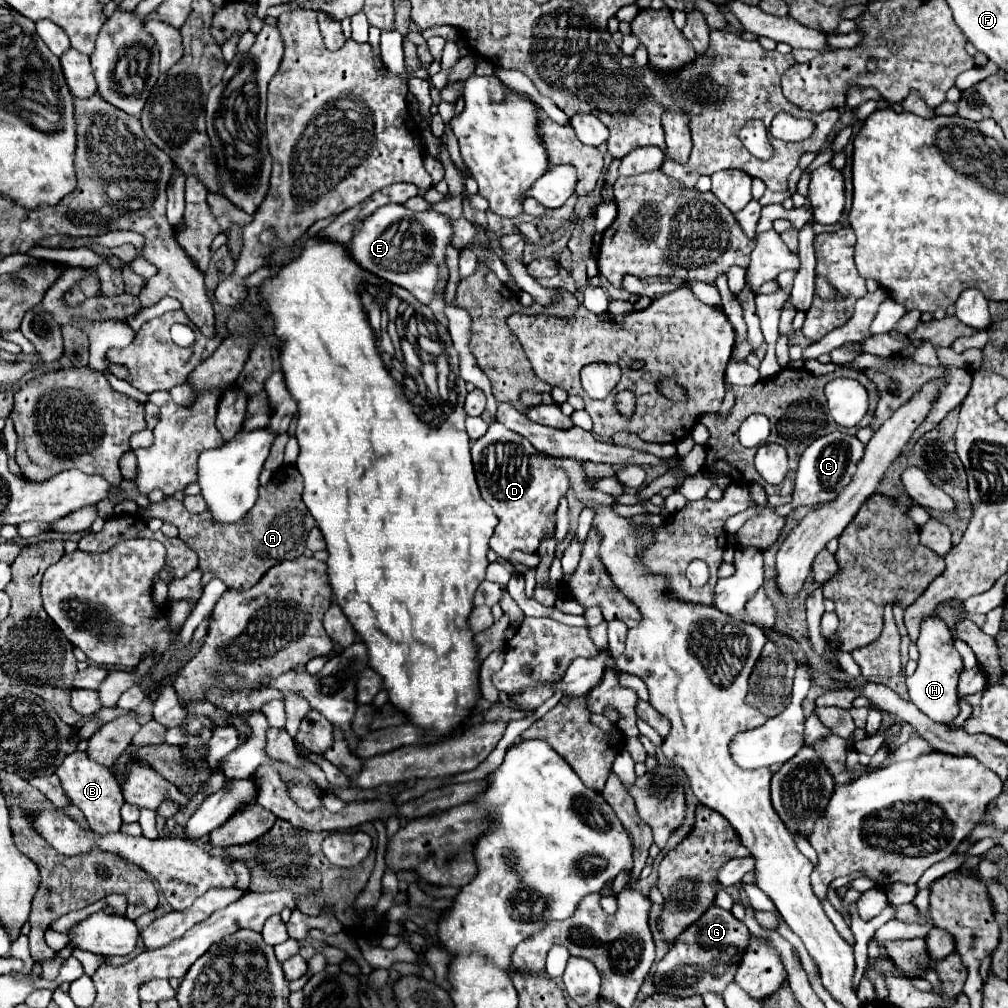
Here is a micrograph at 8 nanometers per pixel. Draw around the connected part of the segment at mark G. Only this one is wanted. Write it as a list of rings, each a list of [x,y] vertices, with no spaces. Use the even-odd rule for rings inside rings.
[[[712,905],[696,923],[692,923],[668,949],[666,957],[654,969],[654,985],[660,993],[672,997],[690,997],[704,993],[722,993],[728,983],[734,981],[738,963],[742,955],[738,951],[746,951],[752,935],[748,927],[738,921],[730,911]],[[690,951],[702,951],[696,961],[690,961]]]

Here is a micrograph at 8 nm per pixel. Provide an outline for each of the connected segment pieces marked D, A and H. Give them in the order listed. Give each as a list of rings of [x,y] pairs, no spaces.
[[[498,421],[488,427],[486,435],[472,441],[472,461],[480,493],[498,517],[498,525],[490,537],[490,549],[502,559],[510,559],[514,549],[534,553],[540,539],[554,531],[554,511],[570,483],[566,471],[554,467],[552,457],[540,453],[526,437],[506,429]]]
[[[282,465],[284,469],[282,471],[276,471],[270,479],[268,485],[260,487],[260,497],[256,501],[256,505],[250,509],[250,513],[238,521],[238,523],[232,523],[228,527],[222,527],[222,525],[214,525],[210,515],[204,511],[200,515],[194,515],[194,513],[188,513],[182,505],[182,501],[174,499],[174,497],[164,497],[162,501],[158,503],[152,503],[152,505],[146,505],[146,507],[140,507],[140,513],[144,517],[158,517],[162,521],[168,521],[172,525],[178,527],[180,531],[180,539],[192,549],[196,551],[198,555],[198,569],[202,573],[212,573],[212,577],[218,577],[220,581],[226,583],[226,587],[230,589],[250,589],[252,585],[256,585],[260,581],[260,577],[274,565],[282,563],[282,561],[288,561],[288,559],[296,559],[300,555],[304,555],[306,551],[306,537],[310,533],[310,529],[316,525],[314,517],[310,515],[308,507],[302,503],[302,475],[298,473],[298,469],[294,465]]]
[[[930,615],[922,621],[920,637],[918,637],[918,651],[920,651],[918,667],[912,677],[906,677],[908,695],[910,695],[912,703],[922,713],[926,713],[930,719],[934,719],[936,723],[950,725],[952,719],[958,715],[960,699],[956,697],[956,683],[958,683],[958,675],[964,667],[962,667],[962,657],[954,649],[952,629],[946,625],[944,619],[940,619],[938,615]]]

